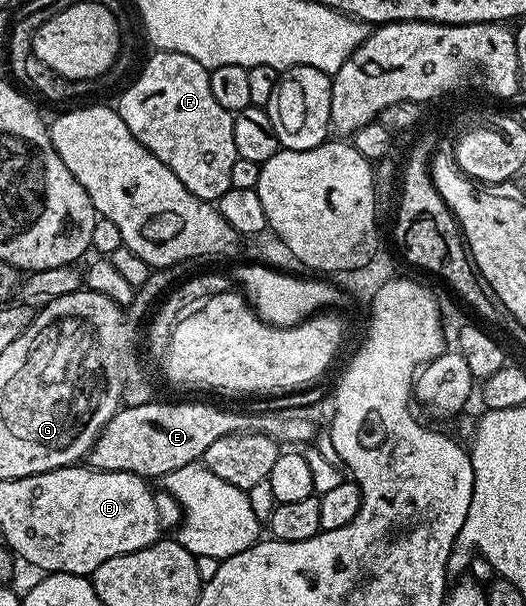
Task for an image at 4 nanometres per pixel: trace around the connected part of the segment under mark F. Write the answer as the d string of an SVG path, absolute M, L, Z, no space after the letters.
M155 50L154 56L147 61L142 67L142 72L138 75L138 80L119 97L116 102L116 110L118 116L124 121L124 125L128 125L128 129L149 149L156 157L160 157L160 161L164 161L164 165L168 165L168 169L172 169L172 173L176 173L176 177L180 177L180 181L184 185L184 189L188 189L196 197L207 201L217 201L224 193L228 193L230 182L232 181L232 165L239 159L236 153L236 141L232 138L232 125L234 124L234 115L228 109L224 109L224 105L219 105L216 96L212 93L212 85L210 84L210 71L204 65L200 65L200 61L192 61L192 57L188 57L184 53L176 53L175 51Z

